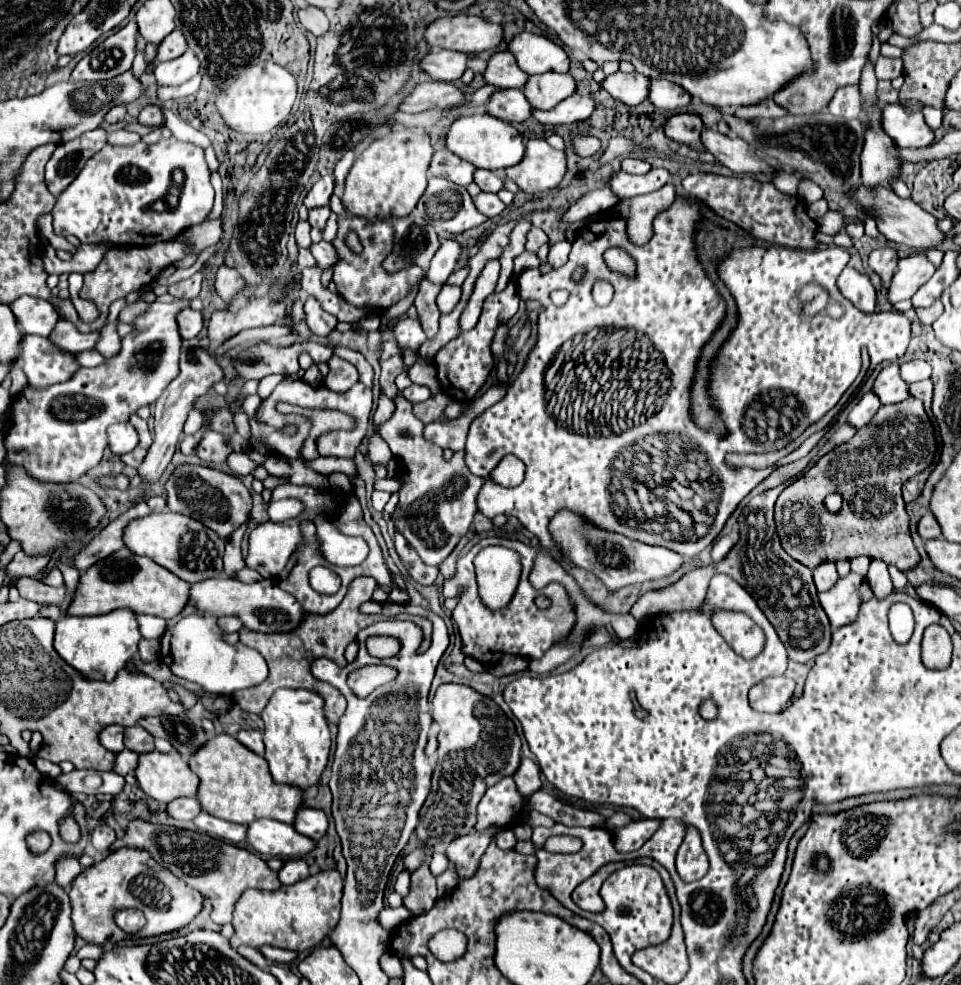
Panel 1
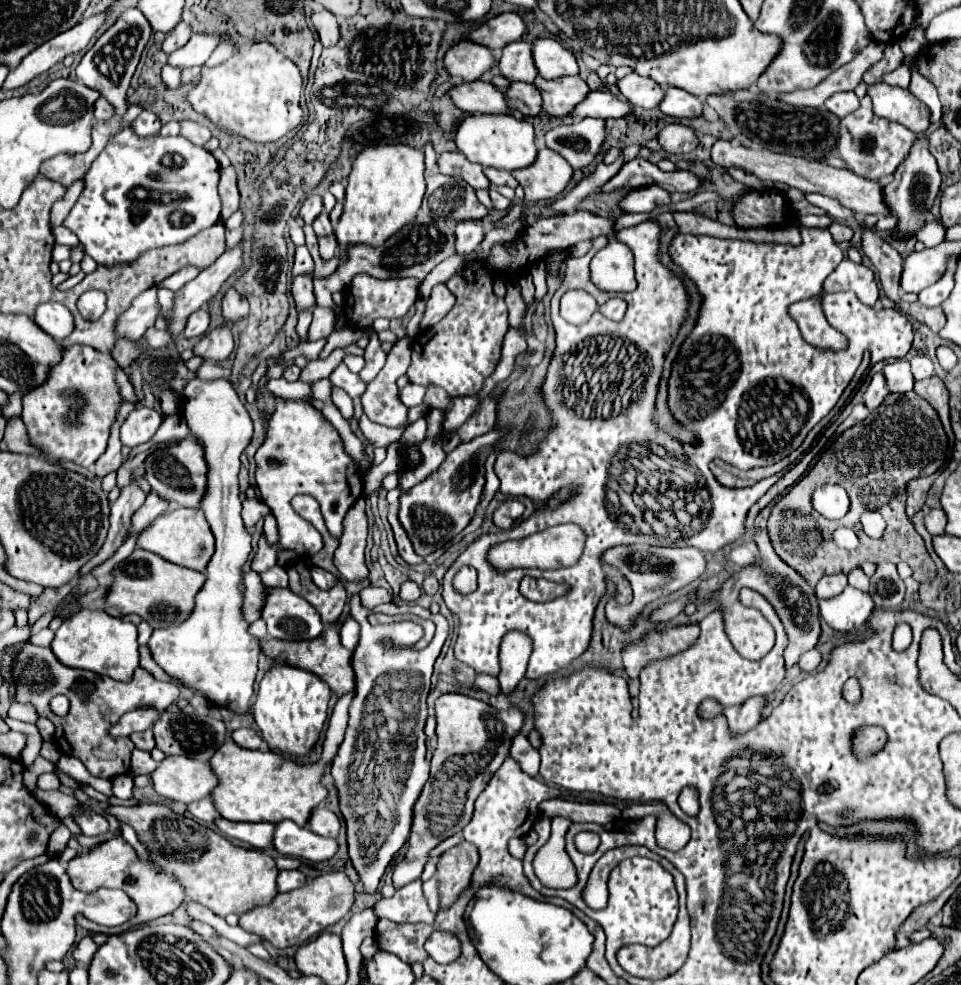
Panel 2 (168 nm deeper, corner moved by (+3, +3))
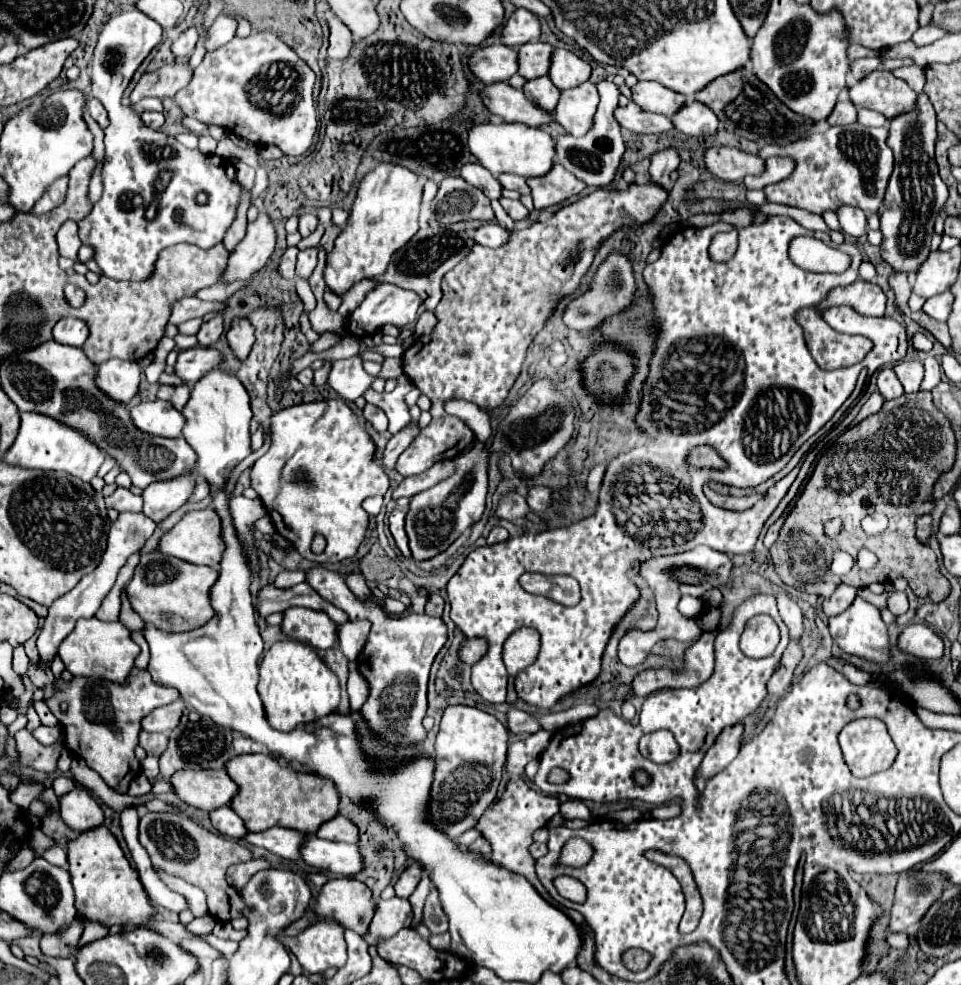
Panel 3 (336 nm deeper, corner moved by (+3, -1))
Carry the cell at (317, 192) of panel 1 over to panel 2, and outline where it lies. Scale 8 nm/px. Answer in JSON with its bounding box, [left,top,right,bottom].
[300,194,322,224]

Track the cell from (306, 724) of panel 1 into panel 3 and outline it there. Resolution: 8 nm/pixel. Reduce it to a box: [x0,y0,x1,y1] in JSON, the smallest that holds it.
[258,642,340,732]

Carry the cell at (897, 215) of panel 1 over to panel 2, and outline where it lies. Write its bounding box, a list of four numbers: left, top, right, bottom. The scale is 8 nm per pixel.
[712,140,890,214]

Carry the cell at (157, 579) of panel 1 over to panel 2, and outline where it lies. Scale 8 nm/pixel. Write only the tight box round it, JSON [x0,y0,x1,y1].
[106,550,206,628]

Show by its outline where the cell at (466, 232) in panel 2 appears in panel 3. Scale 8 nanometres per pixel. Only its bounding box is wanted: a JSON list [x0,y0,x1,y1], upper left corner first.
[474,222,508,248]

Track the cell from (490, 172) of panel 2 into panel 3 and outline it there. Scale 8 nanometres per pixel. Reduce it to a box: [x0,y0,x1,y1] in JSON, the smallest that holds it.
[498,174,528,192]

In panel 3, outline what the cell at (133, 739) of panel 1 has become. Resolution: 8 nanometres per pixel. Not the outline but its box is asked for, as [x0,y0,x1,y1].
[140,732,168,756]

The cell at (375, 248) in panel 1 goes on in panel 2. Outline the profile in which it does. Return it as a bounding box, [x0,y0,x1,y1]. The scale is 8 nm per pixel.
[344,274,418,330]

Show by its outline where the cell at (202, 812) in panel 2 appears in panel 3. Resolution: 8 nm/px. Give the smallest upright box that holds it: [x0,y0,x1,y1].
[208,806,248,838]

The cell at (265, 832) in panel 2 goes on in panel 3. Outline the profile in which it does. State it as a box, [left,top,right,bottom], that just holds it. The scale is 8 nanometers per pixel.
[242,826,302,860]

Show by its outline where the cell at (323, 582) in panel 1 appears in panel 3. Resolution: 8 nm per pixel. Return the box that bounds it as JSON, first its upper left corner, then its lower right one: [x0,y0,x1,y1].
[306,566,448,750]

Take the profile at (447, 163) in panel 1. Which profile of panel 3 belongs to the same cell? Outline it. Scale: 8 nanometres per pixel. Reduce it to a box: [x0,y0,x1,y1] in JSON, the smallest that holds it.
[460,164,500,200]

